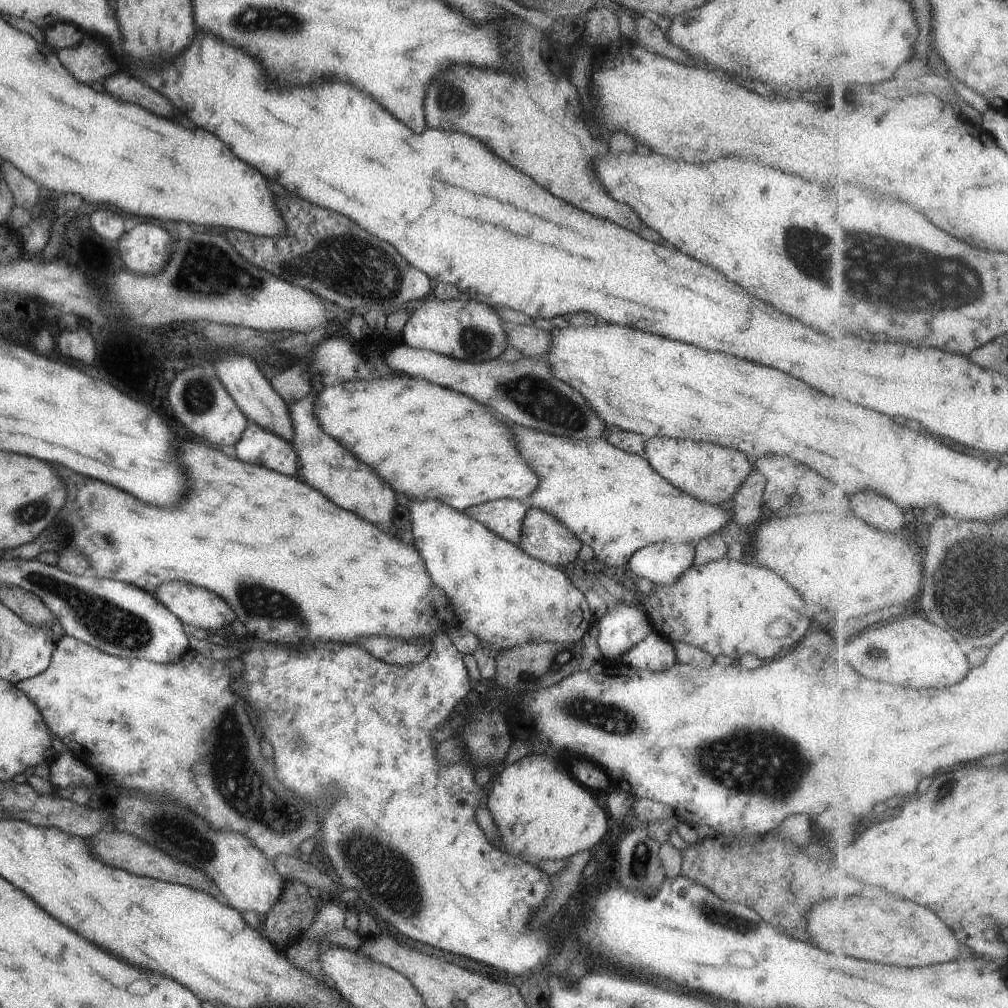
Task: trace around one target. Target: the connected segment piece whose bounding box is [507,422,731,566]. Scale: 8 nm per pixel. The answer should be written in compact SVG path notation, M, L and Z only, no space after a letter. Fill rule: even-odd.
M507 422L507 424L517 452L521 455L523 462L528 465L529 470L532 470L533 474L536 474L536 477L538 478L537 486L533 489L533 492L522 500L526 508L535 507L552 514L580 540L581 544L592 548L594 557L599 560L599 562L605 564L605 566L619 566L621 564L627 566L629 557L633 554L633 552L635 552L635 550L637 550L637 548L641 548L641 546L645 546L645 544L653 544L653 542L695 544L695 542L711 534L717 534L719 529L724 526L725 522L727 522L727 520L731 517L731 509L729 506L712 506L712 504L697 500L696 498L689 498L687 493L683 494L681 490L677 490L675 486L669 484L669 482L667 482L663 477L655 474L651 465L641 455L631 454L624 450L615 448L614 446L611 446L605 438L583 437L577 440L567 439L565 437L560 437L559 435L551 436L551 434L535 432L535 430L527 430L527 428L515 423Z

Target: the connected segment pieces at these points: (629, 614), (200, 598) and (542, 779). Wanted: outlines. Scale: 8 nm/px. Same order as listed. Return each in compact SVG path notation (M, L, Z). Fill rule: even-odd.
M633 594L631 597L637 606L630 607L625 603L608 599L607 613L599 617L595 623L598 628L596 643L601 659L618 659L644 636L653 632L646 612L638 605Z
M167 581L156 587L151 594L183 624L201 627L207 632L219 630L236 619L235 613L222 598L195 585Z
M529 754L505 766L488 784L487 808L501 836L501 850L527 862L566 859L587 850L607 830L608 814L601 800L547 756Z

